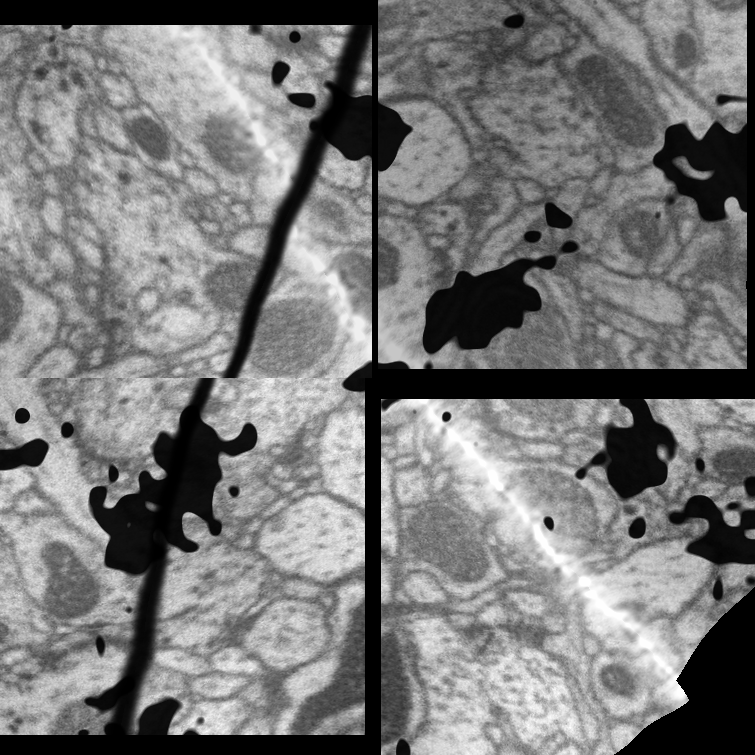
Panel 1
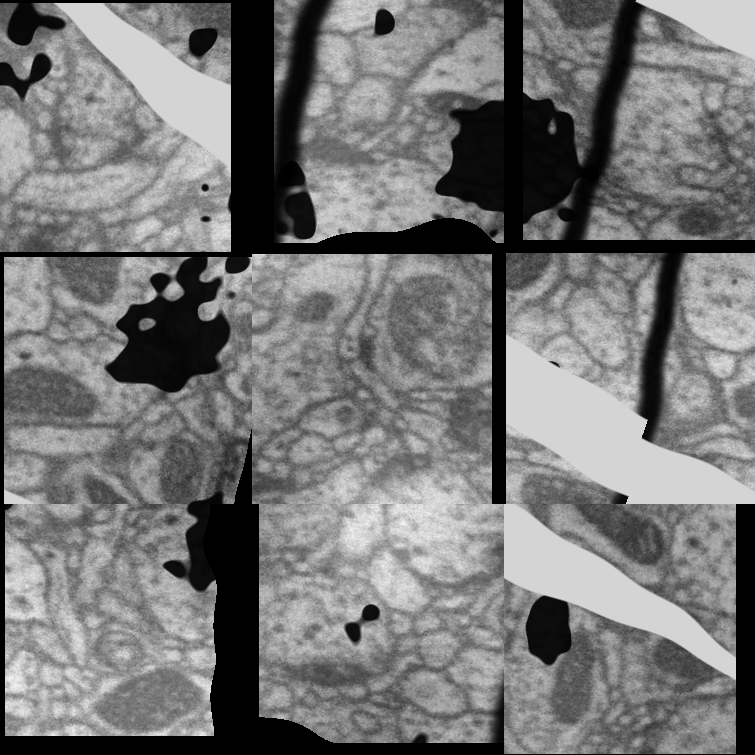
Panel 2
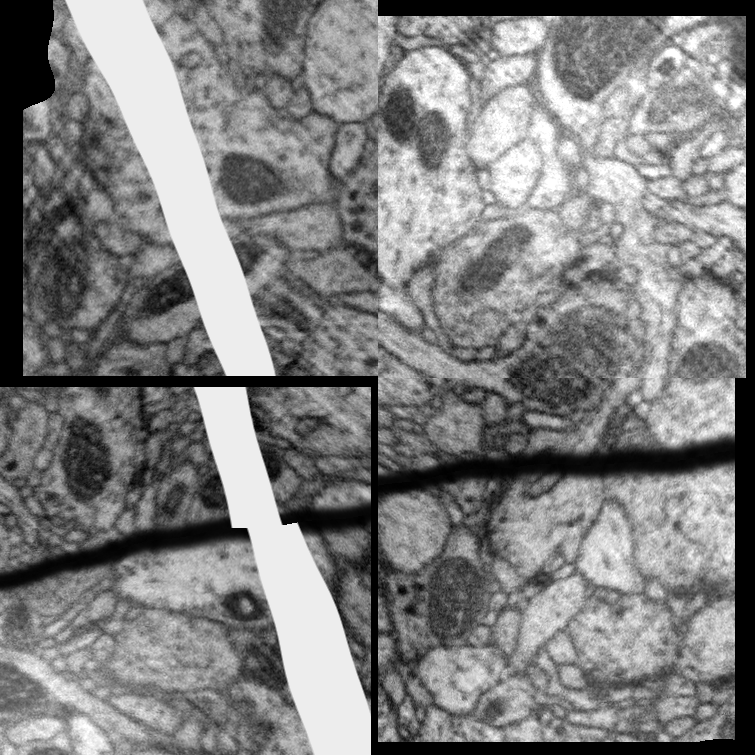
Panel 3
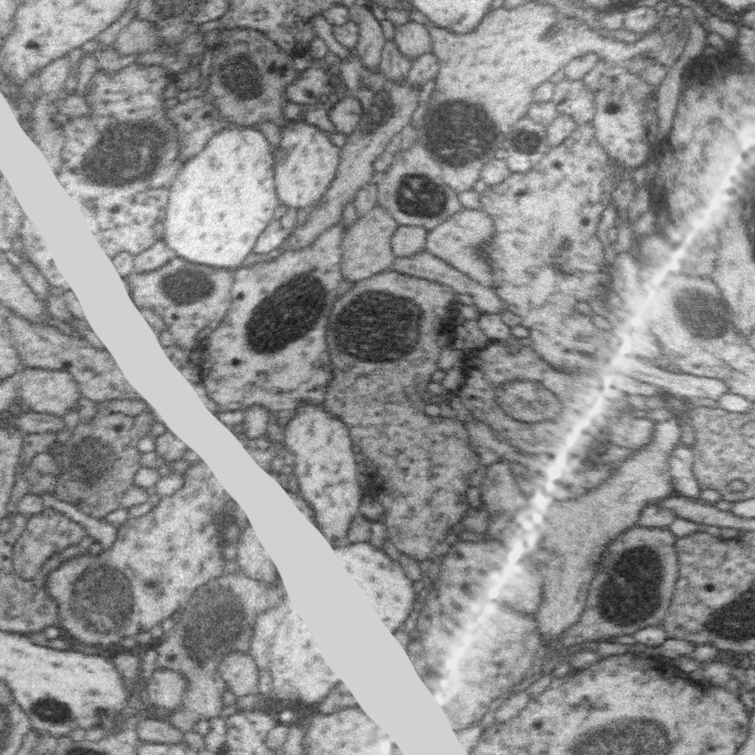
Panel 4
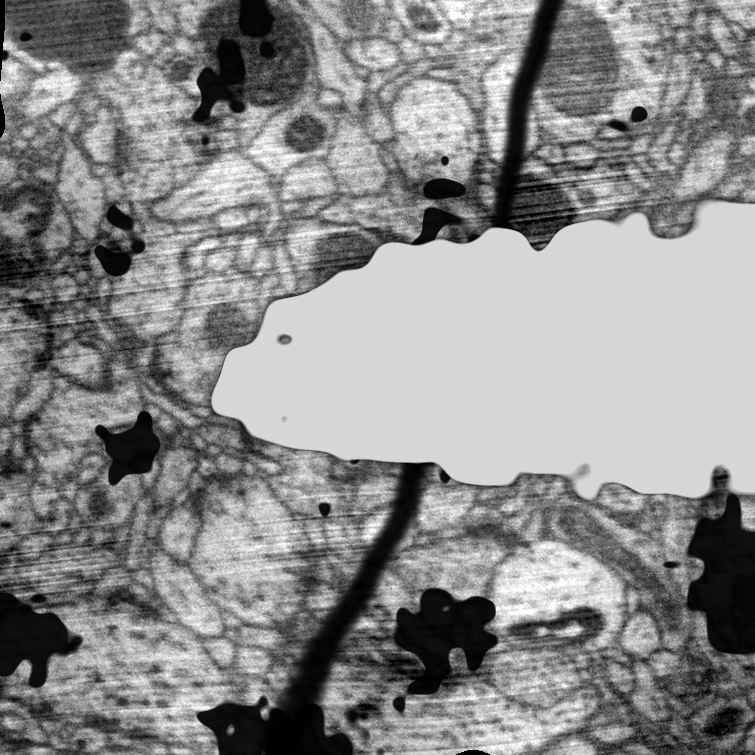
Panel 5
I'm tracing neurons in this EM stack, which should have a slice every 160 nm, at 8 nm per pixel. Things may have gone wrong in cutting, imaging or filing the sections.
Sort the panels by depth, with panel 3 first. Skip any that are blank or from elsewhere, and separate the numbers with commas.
3, 2, 5, 4, 1

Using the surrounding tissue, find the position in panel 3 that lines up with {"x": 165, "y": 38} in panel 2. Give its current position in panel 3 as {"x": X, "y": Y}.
{"x": 642, "y": 107}

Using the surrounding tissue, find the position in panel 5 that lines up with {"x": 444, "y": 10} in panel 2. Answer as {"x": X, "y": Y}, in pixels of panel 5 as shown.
{"x": 475, "y": 538}

